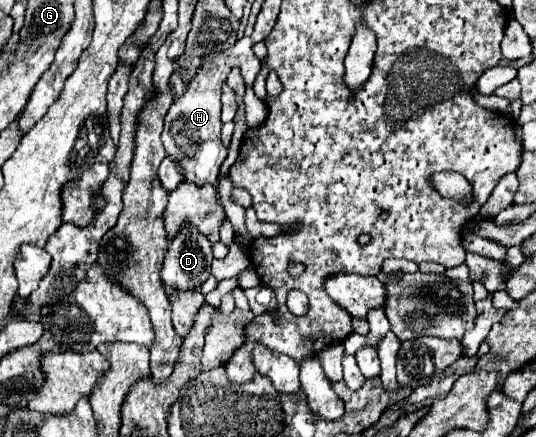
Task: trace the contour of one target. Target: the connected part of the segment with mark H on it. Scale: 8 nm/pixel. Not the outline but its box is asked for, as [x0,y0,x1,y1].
[162,37,260,187]

